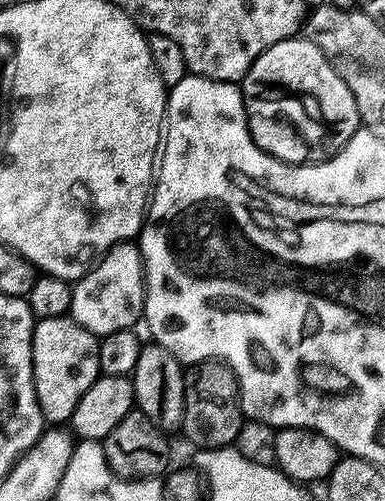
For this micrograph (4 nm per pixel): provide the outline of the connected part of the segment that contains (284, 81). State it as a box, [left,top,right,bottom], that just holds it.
[239,36,361,152]

